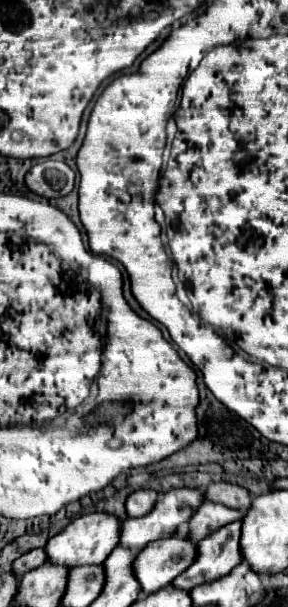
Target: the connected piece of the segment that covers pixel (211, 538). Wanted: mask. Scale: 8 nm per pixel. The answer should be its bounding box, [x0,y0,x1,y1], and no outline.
[174,523,242,589]

